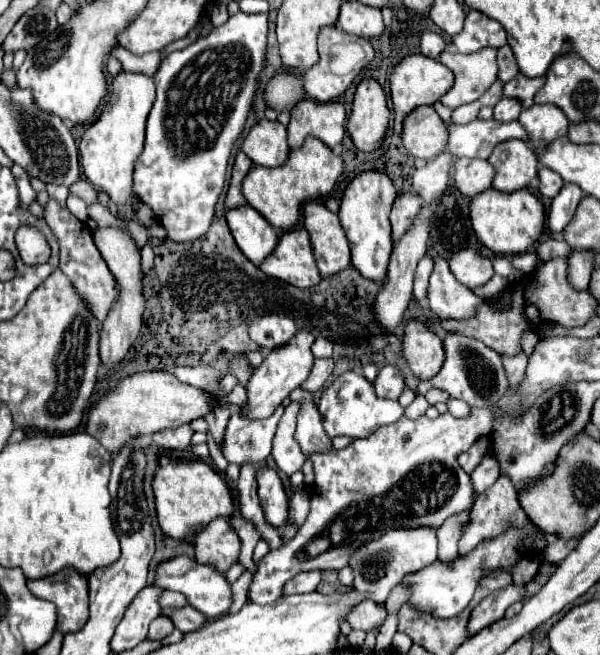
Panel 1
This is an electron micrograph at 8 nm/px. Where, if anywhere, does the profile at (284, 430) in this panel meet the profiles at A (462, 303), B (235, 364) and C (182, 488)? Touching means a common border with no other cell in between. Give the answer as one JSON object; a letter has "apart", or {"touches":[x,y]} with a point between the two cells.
{"A":"apart","B":"apart","C":"apart"}

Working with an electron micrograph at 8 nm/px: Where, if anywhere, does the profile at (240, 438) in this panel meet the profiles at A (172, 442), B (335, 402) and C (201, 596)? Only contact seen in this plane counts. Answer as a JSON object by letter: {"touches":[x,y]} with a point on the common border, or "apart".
{"A":"apart","B":"apart","C":"apart"}

